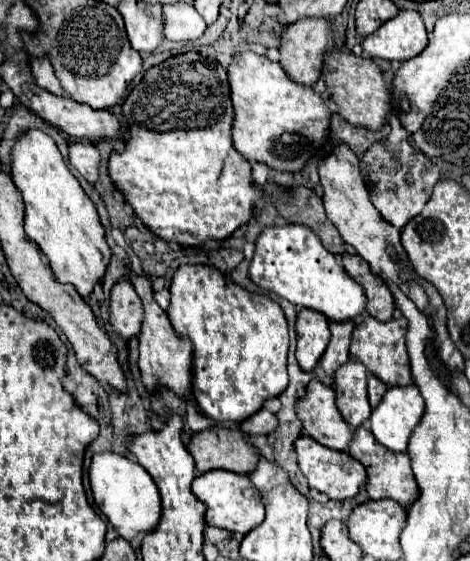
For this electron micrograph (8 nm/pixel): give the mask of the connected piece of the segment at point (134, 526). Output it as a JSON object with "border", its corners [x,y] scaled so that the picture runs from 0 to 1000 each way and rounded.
{"border":[[[245,806],[202,809],[189,834],[189,856],[202,902],[215,909],[215,916],[228,920],[232,934],[257,952],[257,959],[283,966],[296,952],[334,941],[343,923],[338,873],[317,841],[300,834],[300,827],[287,824],[279,813],[253,813]]]}

